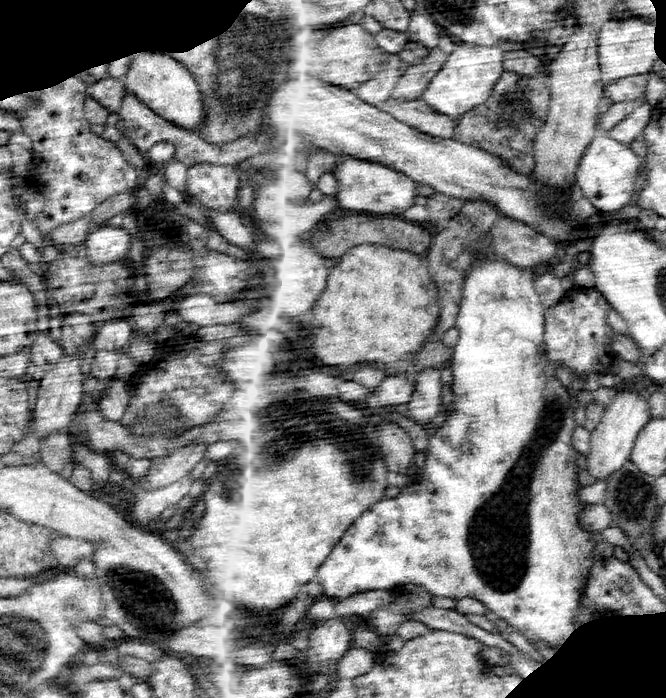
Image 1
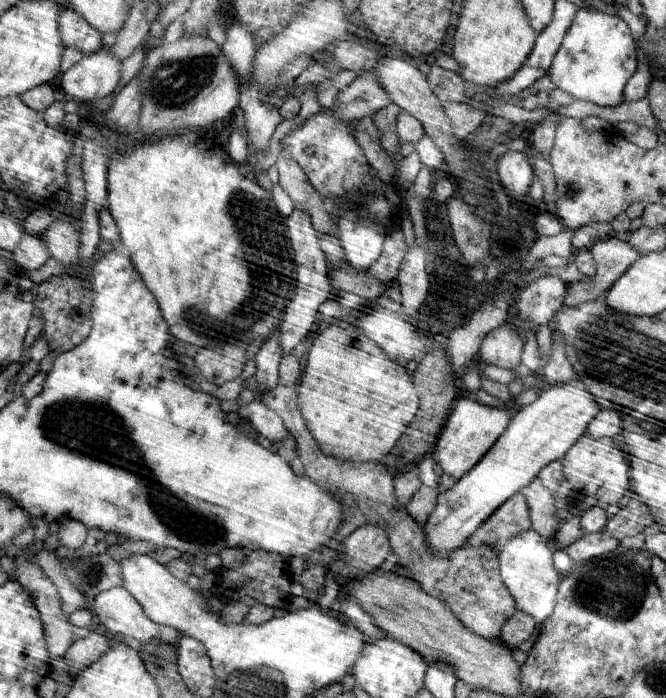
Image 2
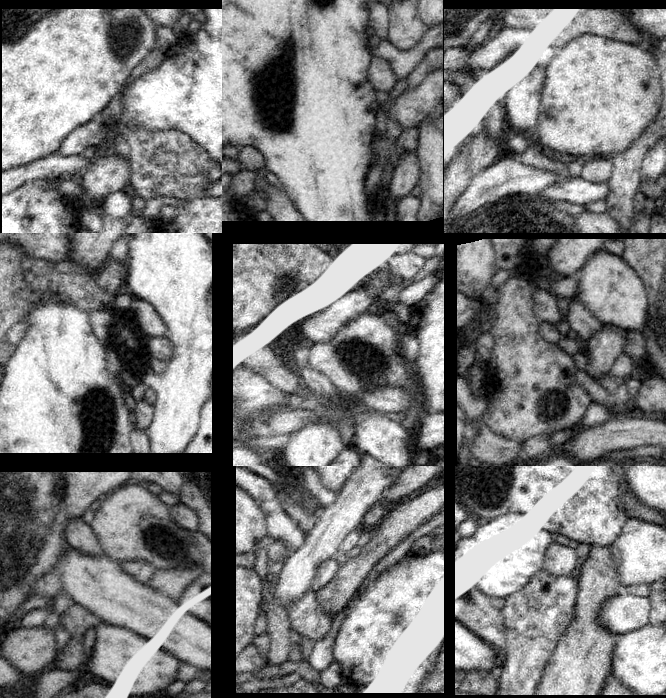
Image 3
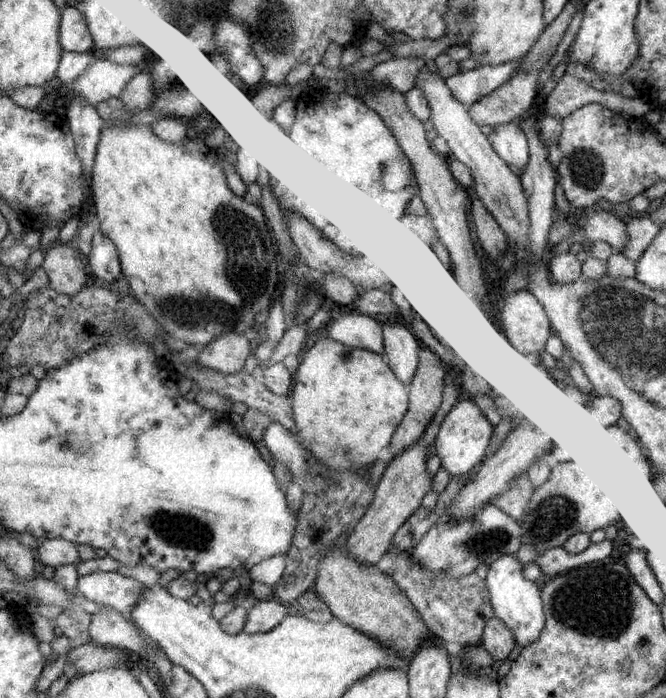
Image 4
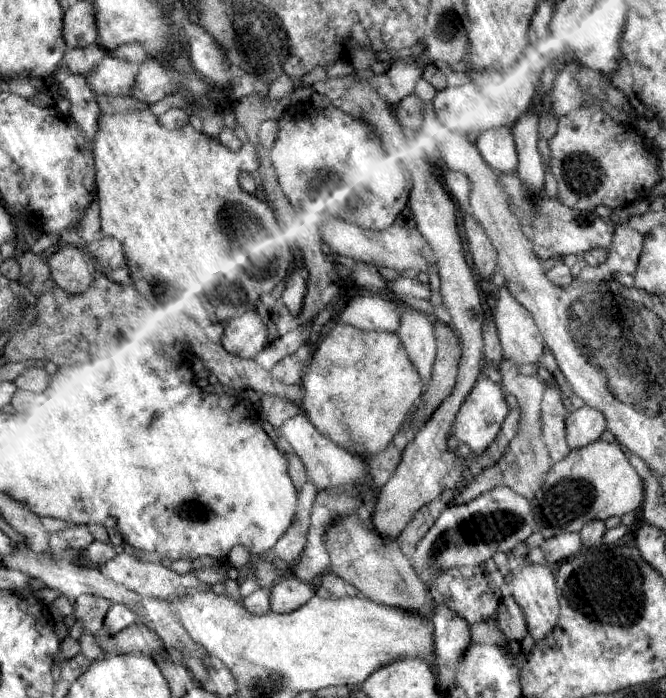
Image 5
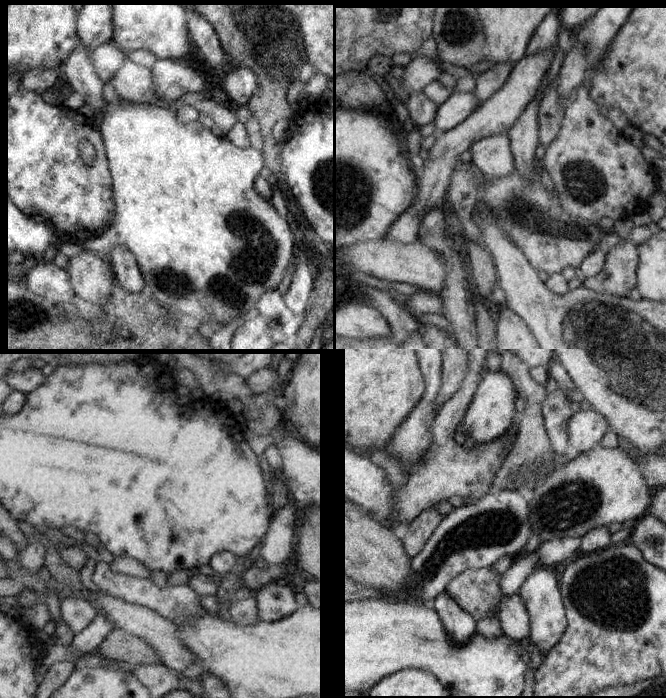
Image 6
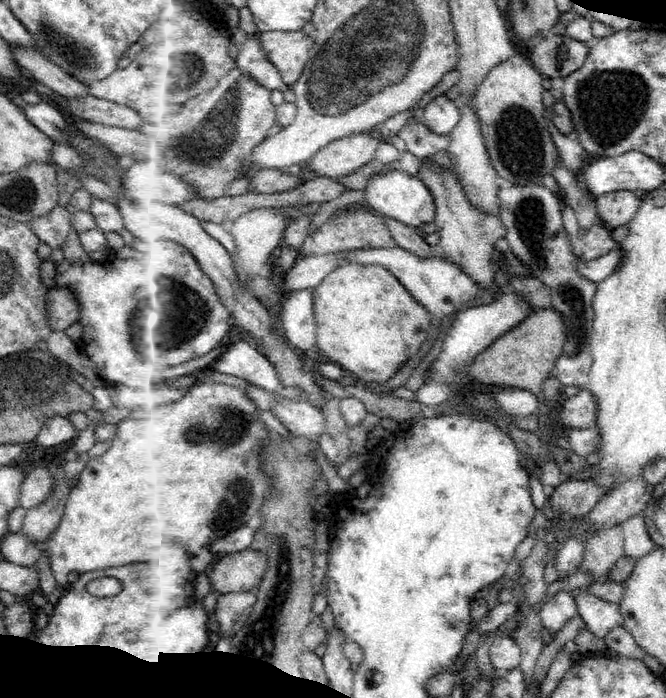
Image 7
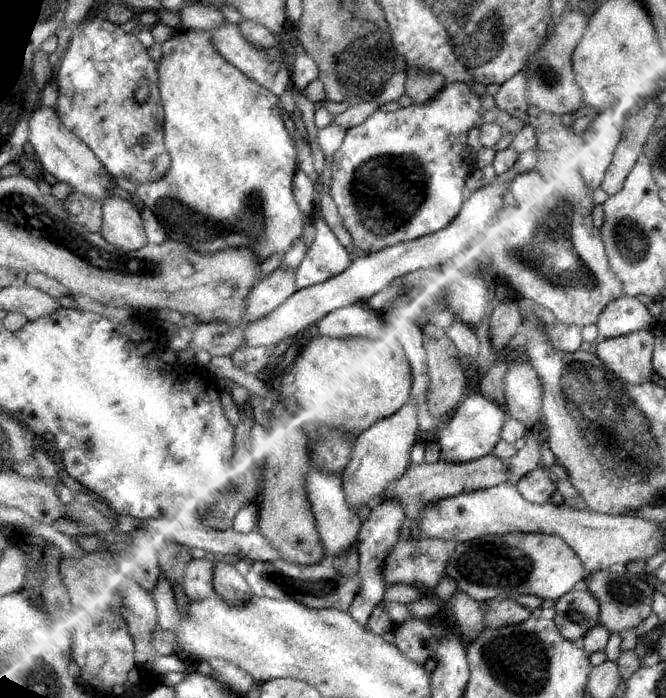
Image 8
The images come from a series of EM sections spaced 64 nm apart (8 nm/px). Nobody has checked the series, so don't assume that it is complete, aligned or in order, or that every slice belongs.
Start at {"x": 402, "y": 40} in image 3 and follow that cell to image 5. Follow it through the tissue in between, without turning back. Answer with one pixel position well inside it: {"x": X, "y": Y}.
{"x": 151, "y": 580}

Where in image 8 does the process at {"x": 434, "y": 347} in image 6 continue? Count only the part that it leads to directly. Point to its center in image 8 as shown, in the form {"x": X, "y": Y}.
{"x": 447, "y": 385}

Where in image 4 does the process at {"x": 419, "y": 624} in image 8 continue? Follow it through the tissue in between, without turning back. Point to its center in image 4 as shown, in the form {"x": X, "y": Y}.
{"x": 498, "y": 640}

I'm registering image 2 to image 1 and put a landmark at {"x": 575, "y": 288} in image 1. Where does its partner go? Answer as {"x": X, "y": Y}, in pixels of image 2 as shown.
{"x": 296, "y": 594}

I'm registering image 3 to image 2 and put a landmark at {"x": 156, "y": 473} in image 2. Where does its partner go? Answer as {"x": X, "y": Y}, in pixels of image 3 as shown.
{"x": 294, "y": 13}

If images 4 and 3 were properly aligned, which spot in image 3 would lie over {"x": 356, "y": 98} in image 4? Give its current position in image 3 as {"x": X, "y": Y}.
{"x": 332, "y": 634}

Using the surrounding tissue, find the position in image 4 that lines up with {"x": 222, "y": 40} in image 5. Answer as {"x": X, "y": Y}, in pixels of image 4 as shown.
{"x": 239, "y": 24}

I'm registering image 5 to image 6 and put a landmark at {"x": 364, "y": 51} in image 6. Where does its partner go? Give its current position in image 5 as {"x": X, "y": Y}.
{"x": 356, "y": 47}

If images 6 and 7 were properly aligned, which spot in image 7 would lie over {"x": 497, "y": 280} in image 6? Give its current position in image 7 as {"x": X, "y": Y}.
{"x": 276, "y": 171}

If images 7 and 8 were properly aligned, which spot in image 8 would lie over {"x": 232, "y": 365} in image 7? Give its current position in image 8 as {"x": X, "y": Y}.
{"x": 323, "y": 250}

